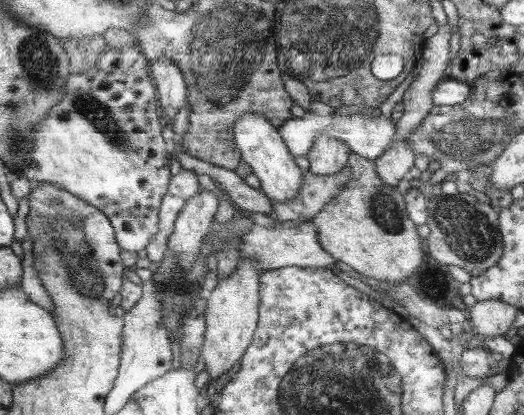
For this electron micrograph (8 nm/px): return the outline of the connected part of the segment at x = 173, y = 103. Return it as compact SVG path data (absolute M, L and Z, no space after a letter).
M159 57L151 63L151 79L158 90L159 103L168 122L173 120L173 115L183 107L186 97L186 85L181 71L177 65L167 59Z

